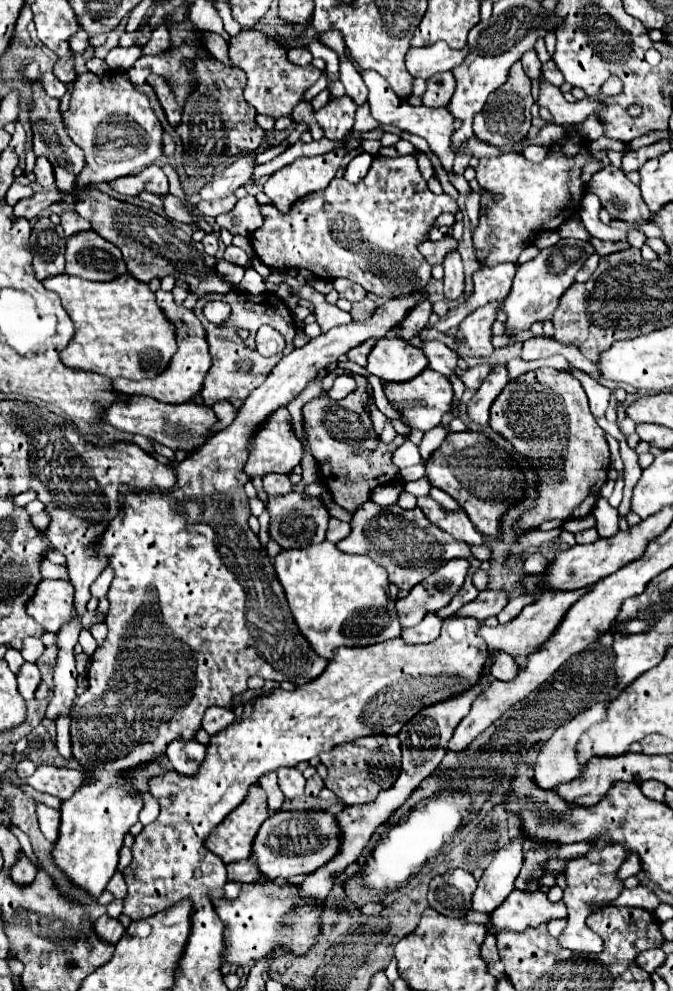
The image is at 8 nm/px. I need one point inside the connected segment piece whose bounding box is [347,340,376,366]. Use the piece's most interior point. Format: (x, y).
(358, 354)

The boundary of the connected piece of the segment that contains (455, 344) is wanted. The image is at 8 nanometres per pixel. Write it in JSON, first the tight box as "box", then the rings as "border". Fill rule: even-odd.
{"box":[419,304,497,358],"border":[[[493,304],[477,308],[473,314],[469,314],[461,322],[461,326],[459,326],[457,334],[453,334],[453,338],[445,332],[439,332],[439,330],[427,326],[419,332],[419,340],[421,342],[429,342],[429,340],[443,342],[449,348],[453,348],[461,358],[465,358],[465,356],[477,356],[477,358],[489,356],[493,352],[491,324],[495,322],[495,310],[497,308]]]}

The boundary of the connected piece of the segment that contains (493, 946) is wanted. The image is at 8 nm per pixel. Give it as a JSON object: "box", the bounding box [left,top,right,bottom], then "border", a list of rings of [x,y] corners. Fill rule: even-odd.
{"box":[481,934,499,962],"border":[[[487,934],[483,944],[481,944],[481,960],[489,962],[497,962],[499,960],[499,952],[497,952],[497,940],[493,934]]]}

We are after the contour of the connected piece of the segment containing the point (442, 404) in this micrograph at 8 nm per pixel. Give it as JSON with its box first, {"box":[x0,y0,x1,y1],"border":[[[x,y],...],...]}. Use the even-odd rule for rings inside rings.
{"box":[383,368,453,432],"border":[[[425,368],[425,372],[421,372],[421,376],[413,380],[405,380],[405,384],[383,382],[383,392],[385,392],[385,398],[399,410],[403,424],[407,424],[409,428],[417,428],[421,432],[427,432],[433,426],[437,426],[441,422],[441,416],[449,412],[451,400],[453,400],[451,382],[445,376],[433,372],[431,368]]]}

